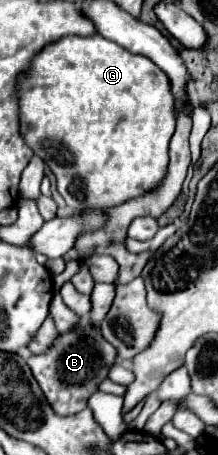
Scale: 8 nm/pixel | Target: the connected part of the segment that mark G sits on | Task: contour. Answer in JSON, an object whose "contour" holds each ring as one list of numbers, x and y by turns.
{"contour":[[66,36,66,38,46,46,34,58,30,72,26,72,18,78,18,88,22,92,20,94,20,130,22,130,22,136,24,136,26,144,34,150,34,154,44,158,46,164,50,166,50,170,54,172,58,192,66,200,66,206,72,212,82,212,86,208,98,210,98,208,118,206,126,200,132,200,132,198,138,198,146,192,156,190,160,186,160,182,164,180,164,176,168,172,168,142,174,134,174,124,176,124,176,98,172,94,168,76,152,60,146,60,144,56,132,54,126,48,106,40,102,36]]}

